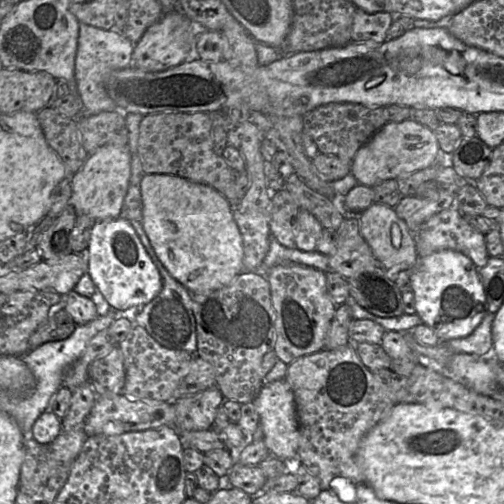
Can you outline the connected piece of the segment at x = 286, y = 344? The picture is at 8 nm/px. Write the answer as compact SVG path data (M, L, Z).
M282 263L265 274L275 310L274 352L285 364L324 349L328 331L337 311L327 291L326 272L297 264Z

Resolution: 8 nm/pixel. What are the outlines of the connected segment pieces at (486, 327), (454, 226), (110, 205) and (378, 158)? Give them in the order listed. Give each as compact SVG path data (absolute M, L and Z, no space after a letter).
M487 312L477 328L467 337L456 338L444 345L455 353L484 355L493 349L492 324L495 314Z
M455 206L431 216L412 234L419 258L443 250L454 250L469 257L478 269L484 267L489 259L485 235L467 223Z
M104 145L89 154L82 168L71 178L71 205L78 214L86 214L95 221L118 218L126 196L131 175L131 154L127 146Z
M413 120L388 121L355 154L350 173L359 184L374 187L378 183L408 176L432 166L442 156L433 131Z

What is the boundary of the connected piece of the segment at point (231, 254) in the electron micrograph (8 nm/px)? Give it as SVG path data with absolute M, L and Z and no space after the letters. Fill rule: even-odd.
M145 174L140 183L142 222L155 254L168 273L190 293L205 294L228 285L243 271L243 240L228 200L213 187L169 174Z

